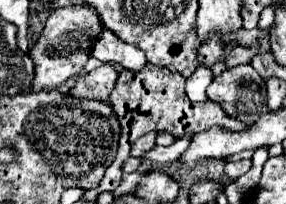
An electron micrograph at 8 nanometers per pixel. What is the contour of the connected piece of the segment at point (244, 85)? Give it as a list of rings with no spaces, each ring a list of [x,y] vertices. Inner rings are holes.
[[[252,65],[226,69],[222,75],[214,77],[206,95],[208,99],[220,103],[230,117],[236,117],[246,125],[254,123],[268,111],[264,79]]]

